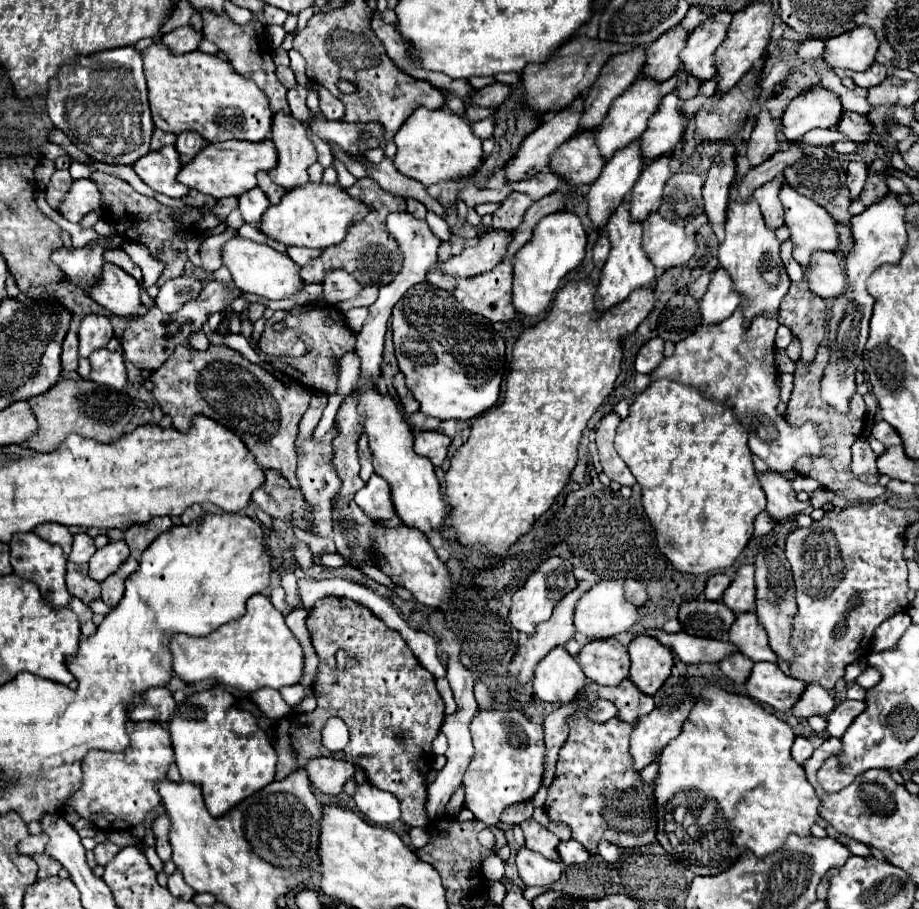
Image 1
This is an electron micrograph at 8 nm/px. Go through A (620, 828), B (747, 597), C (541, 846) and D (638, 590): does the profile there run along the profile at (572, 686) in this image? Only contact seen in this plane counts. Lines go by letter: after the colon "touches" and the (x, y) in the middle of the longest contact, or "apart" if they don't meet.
A: touches (582, 689)
B: apart
C: apart
D: apart

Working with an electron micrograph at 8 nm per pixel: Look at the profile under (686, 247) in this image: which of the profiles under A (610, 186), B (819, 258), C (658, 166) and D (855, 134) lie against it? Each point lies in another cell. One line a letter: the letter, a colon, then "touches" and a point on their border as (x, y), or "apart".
A: apart
B: apart
C: touches (648, 215)
D: apart

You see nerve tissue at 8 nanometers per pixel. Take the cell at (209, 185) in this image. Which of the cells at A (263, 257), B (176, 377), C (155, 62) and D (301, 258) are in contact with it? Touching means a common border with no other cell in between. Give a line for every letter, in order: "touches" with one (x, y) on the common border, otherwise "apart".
A: apart
B: apart
C: touches (239, 139)
D: apart

